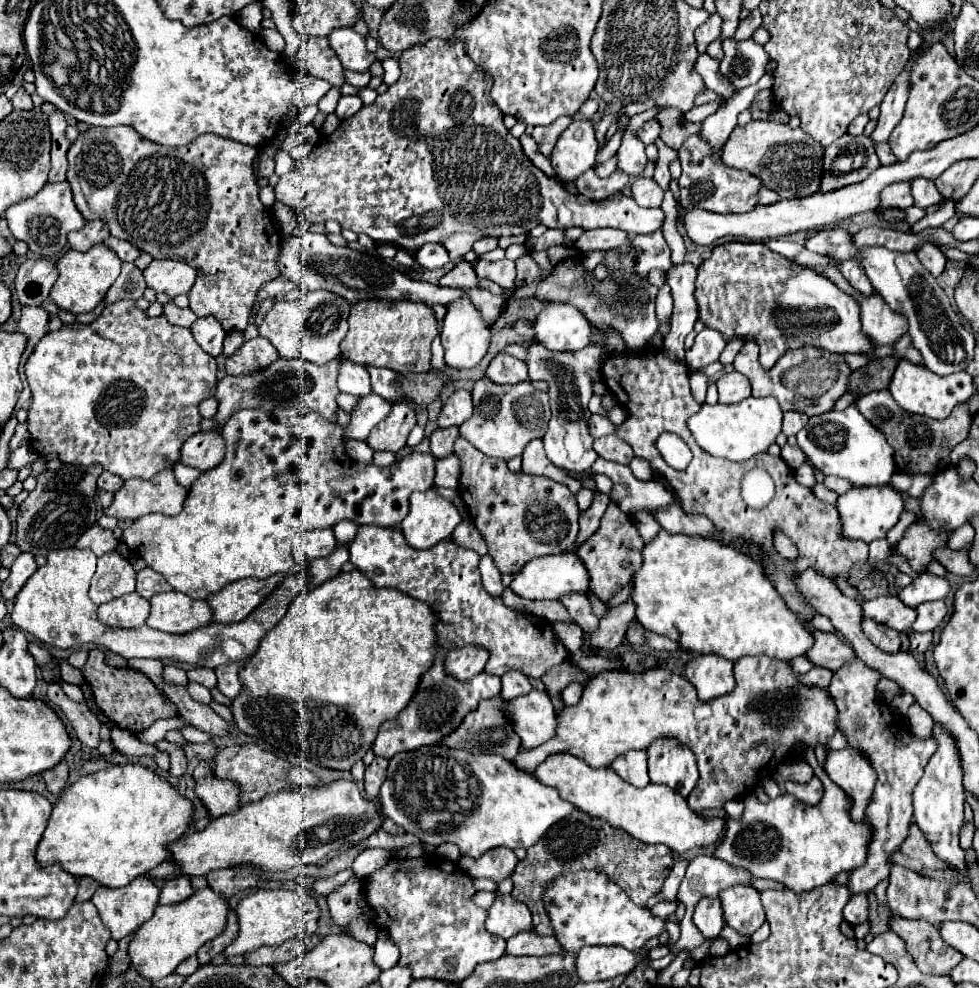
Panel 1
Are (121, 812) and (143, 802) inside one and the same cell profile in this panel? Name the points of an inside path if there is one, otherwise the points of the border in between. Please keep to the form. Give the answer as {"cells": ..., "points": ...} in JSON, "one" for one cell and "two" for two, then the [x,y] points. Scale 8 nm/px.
{"cells":"one","points":[[132,813]]}

